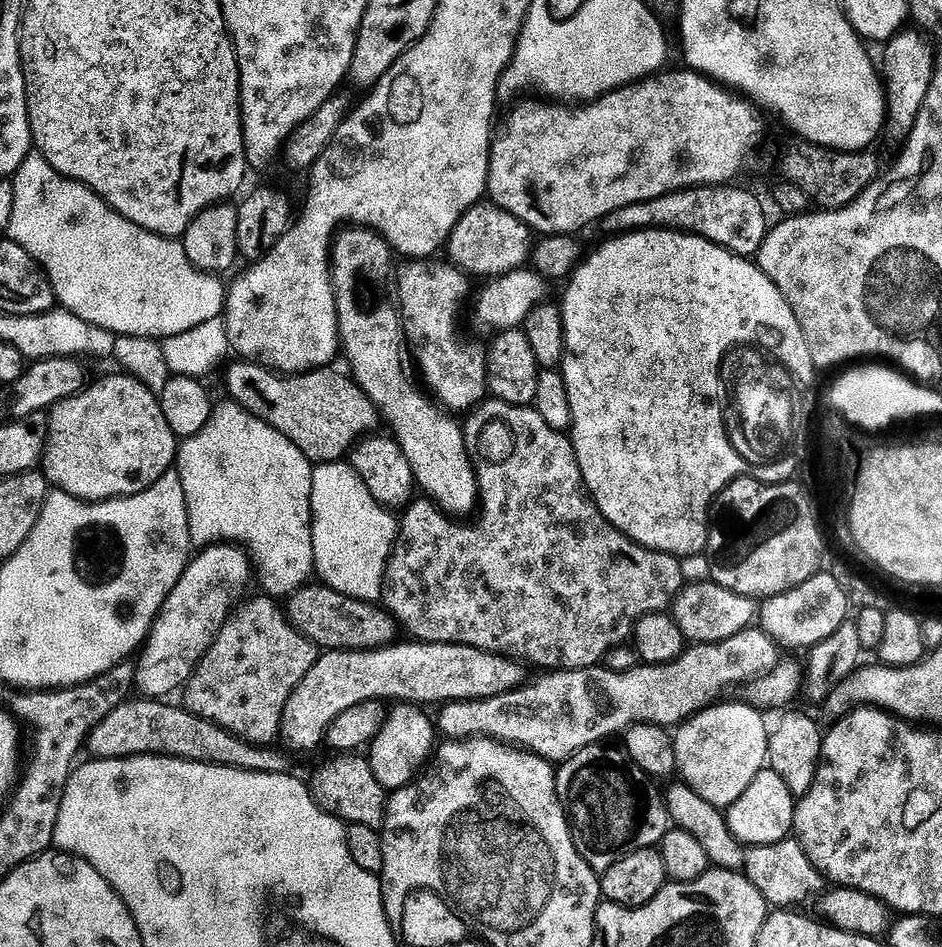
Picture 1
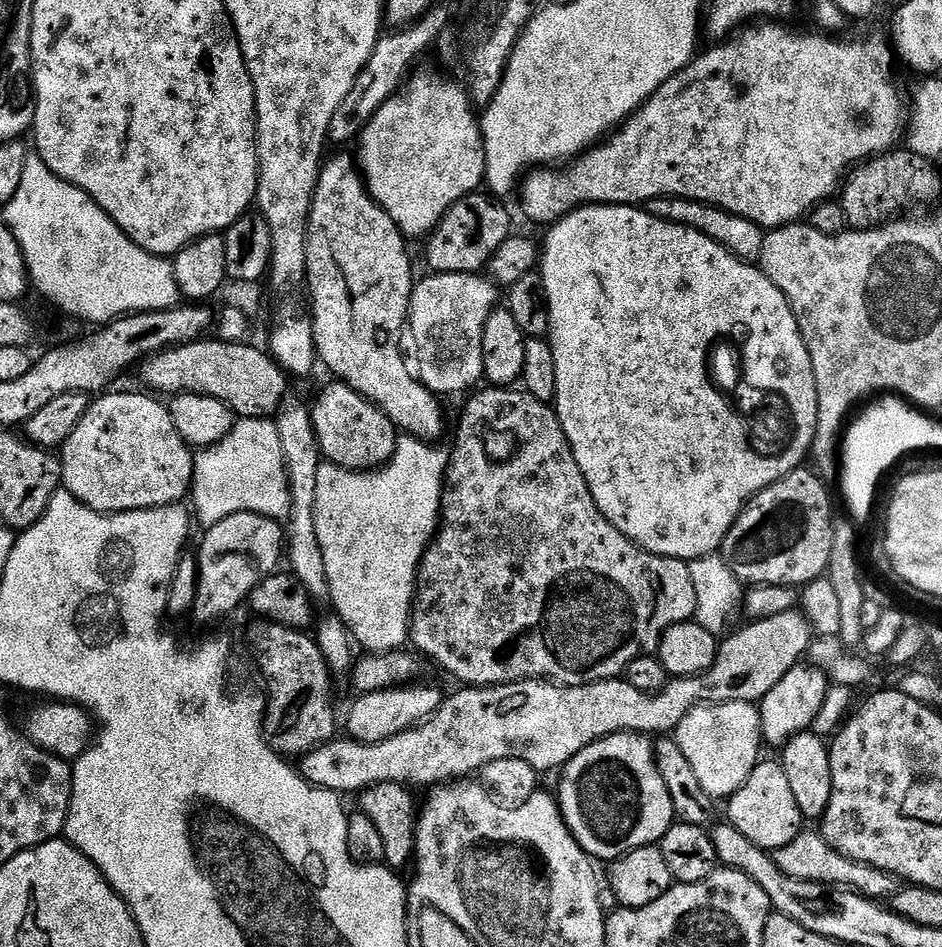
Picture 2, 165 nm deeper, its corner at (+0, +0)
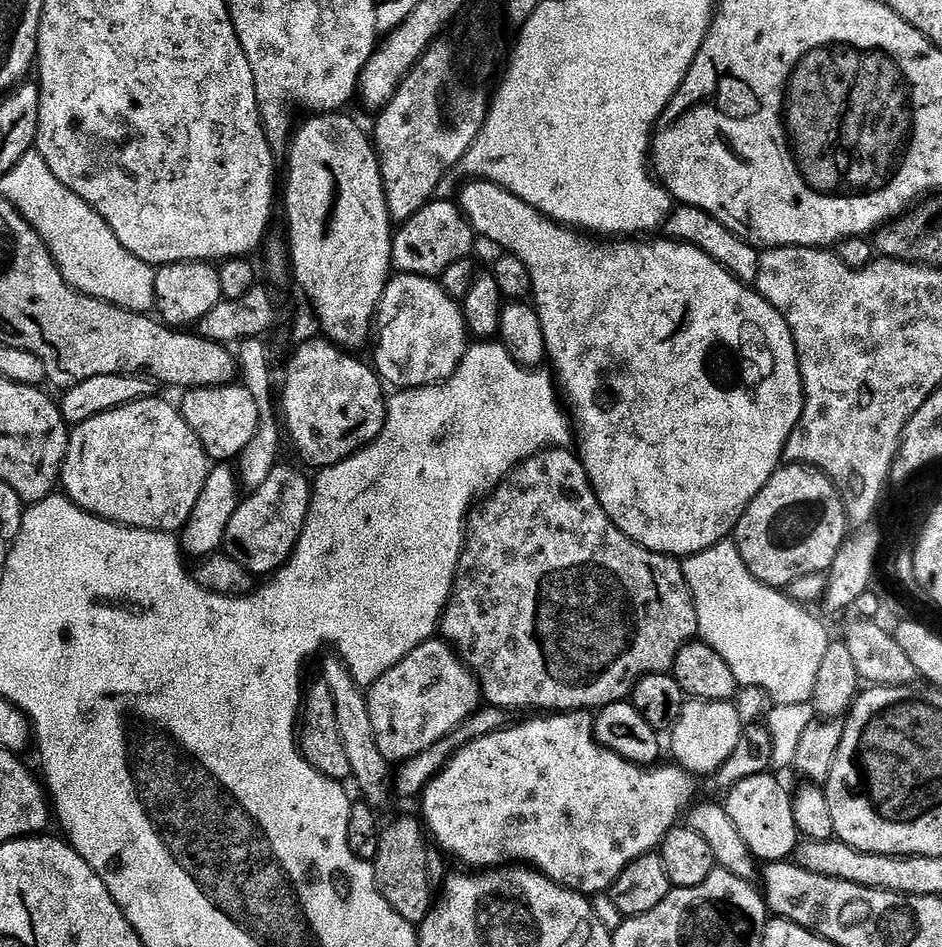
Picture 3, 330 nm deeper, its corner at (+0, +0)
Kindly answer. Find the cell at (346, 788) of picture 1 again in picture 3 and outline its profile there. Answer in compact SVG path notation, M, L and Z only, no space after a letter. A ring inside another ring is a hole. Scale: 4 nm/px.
M400 816L380 834L380 849L374 861L376 889L406 922L420 925L434 907L432 880L428 877L428 848L424 845L426 832L421 821L412 816Z

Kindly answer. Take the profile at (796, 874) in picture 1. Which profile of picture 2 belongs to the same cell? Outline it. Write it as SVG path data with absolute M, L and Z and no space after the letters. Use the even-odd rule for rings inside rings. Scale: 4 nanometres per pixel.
M801 831L800 835L795 836L786 846L775 849L774 861L776 868L791 880L805 880L814 884L835 886L858 892L861 896L869 898L891 897L898 888L897 881L888 873L877 868L871 868L868 864L854 863L838 854L824 841L824 837L819 831Z

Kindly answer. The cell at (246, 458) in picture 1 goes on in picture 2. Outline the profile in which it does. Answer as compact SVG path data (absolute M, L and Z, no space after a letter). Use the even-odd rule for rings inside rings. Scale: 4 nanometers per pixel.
M250 416L240 418L233 423L230 434L222 438L222 442L195 453L192 462L192 486L190 489L191 511L210 529L222 518L230 518L230 514L253 512L269 516L272 520L287 521L290 510L290 490L288 489L288 471L284 468L282 442L278 438L275 419Z

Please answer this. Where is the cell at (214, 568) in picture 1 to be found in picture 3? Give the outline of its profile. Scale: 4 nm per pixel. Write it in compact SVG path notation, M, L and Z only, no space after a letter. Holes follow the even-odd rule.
M283 464L272 469L266 482L249 495L252 496L249 500L241 499L234 518L230 518L230 526L226 526L223 551L253 574L272 574L287 564L312 506L313 485L309 477L307 480L298 469Z

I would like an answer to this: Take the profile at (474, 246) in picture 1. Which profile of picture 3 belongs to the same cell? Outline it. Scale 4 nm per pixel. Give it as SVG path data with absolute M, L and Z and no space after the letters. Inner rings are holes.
M433 198L426 207L418 210L414 218L403 221L395 229L392 238L392 267L405 276L426 276L438 278L454 262L467 260L473 254L472 247L478 237L472 231L459 203Z

